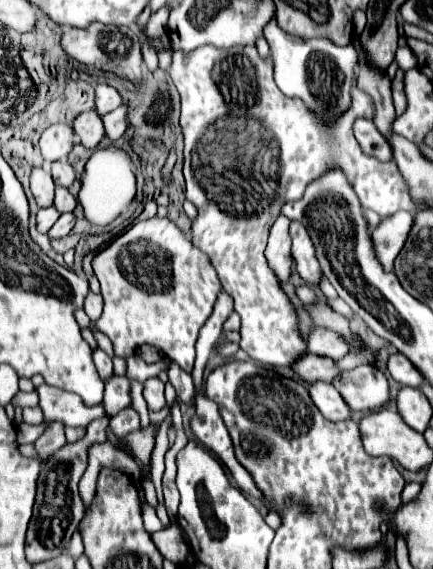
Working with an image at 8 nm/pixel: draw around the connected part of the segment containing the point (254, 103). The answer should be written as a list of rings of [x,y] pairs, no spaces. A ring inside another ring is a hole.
[[[201,46],[191,54],[173,52],[171,80],[181,96],[181,128],[185,136],[185,182],[187,198],[199,208],[199,216],[193,220],[193,244],[205,252],[219,274],[223,288],[235,298],[235,312],[241,316],[241,348],[266,368],[291,366],[295,358],[303,356],[305,340],[297,330],[297,314],[285,292],[281,290],[275,272],[265,260],[265,246],[269,238],[271,222],[279,216],[281,206],[287,200],[303,198],[307,184],[321,178],[323,174],[341,168],[351,188],[355,190],[361,208],[375,210],[381,218],[387,218],[399,210],[415,212],[417,206],[409,196],[409,188],[399,174],[393,160],[379,162],[363,154],[361,146],[351,134],[351,122],[355,118],[371,118],[371,100],[361,94],[359,88],[351,90],[351,106],[335,122],[323,122],[309,110],[299,98],[285,96],[273,82],[273,60],[261,58],[255,46],[233,46],[231,58],[239,58],[241,70],[215,70],[229,52],[215,46]]]

